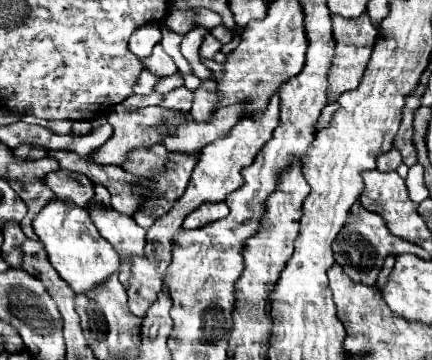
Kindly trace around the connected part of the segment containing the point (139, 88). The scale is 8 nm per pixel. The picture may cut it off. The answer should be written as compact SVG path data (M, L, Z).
M144 70L144 72L140 74L136 86L134 86L134 92L136 92L136 94L150 94L150 92L154 92L154 88L156 88L156 84L158 84L160 80L162 80L160 76L152 74L150 70Z

